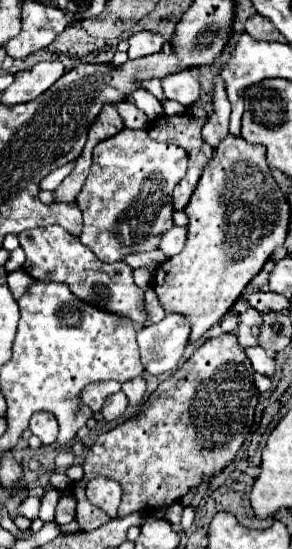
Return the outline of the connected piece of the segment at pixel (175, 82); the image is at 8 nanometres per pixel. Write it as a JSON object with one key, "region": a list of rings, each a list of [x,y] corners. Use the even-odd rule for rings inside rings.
{"region":[[[181,70],[173,76],[165,76],[165,80],[161,80],[161,88],[165,98],[177,100],[183,106],[191,106],[199,100],[199,82],[191,70]]]}

